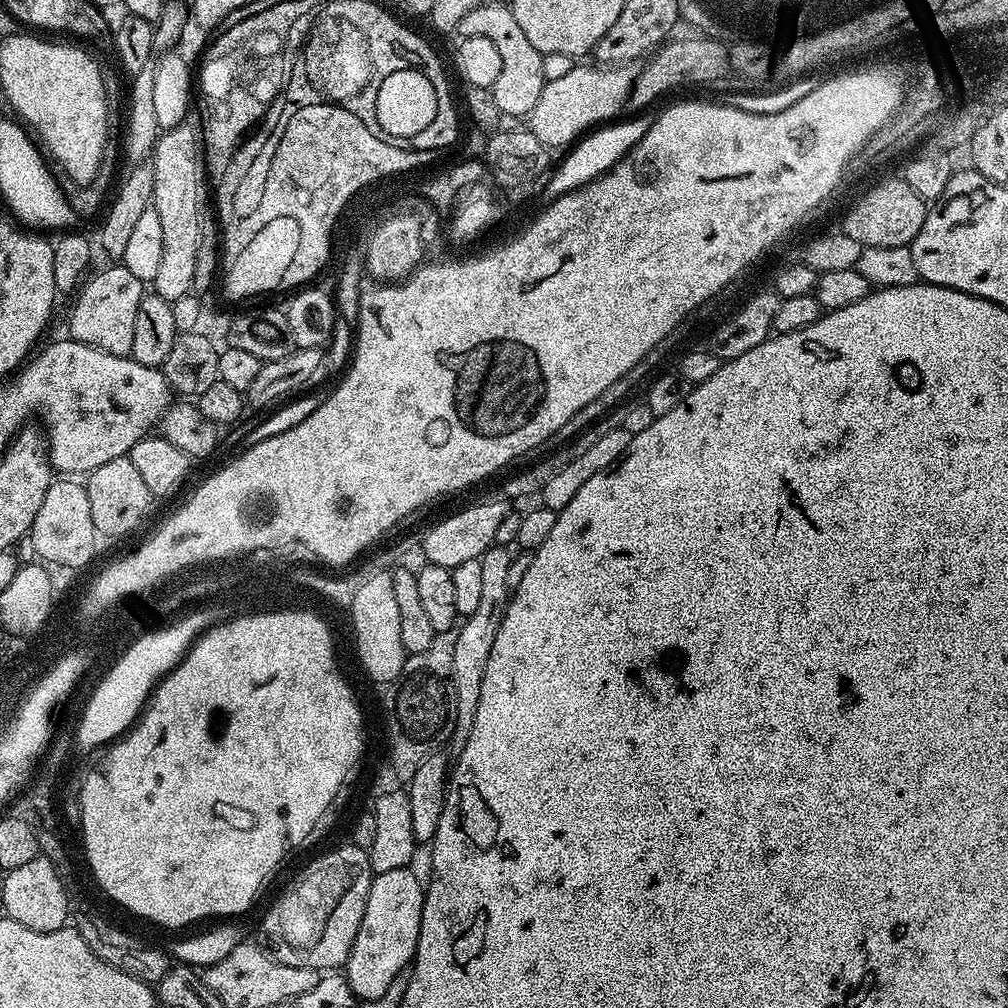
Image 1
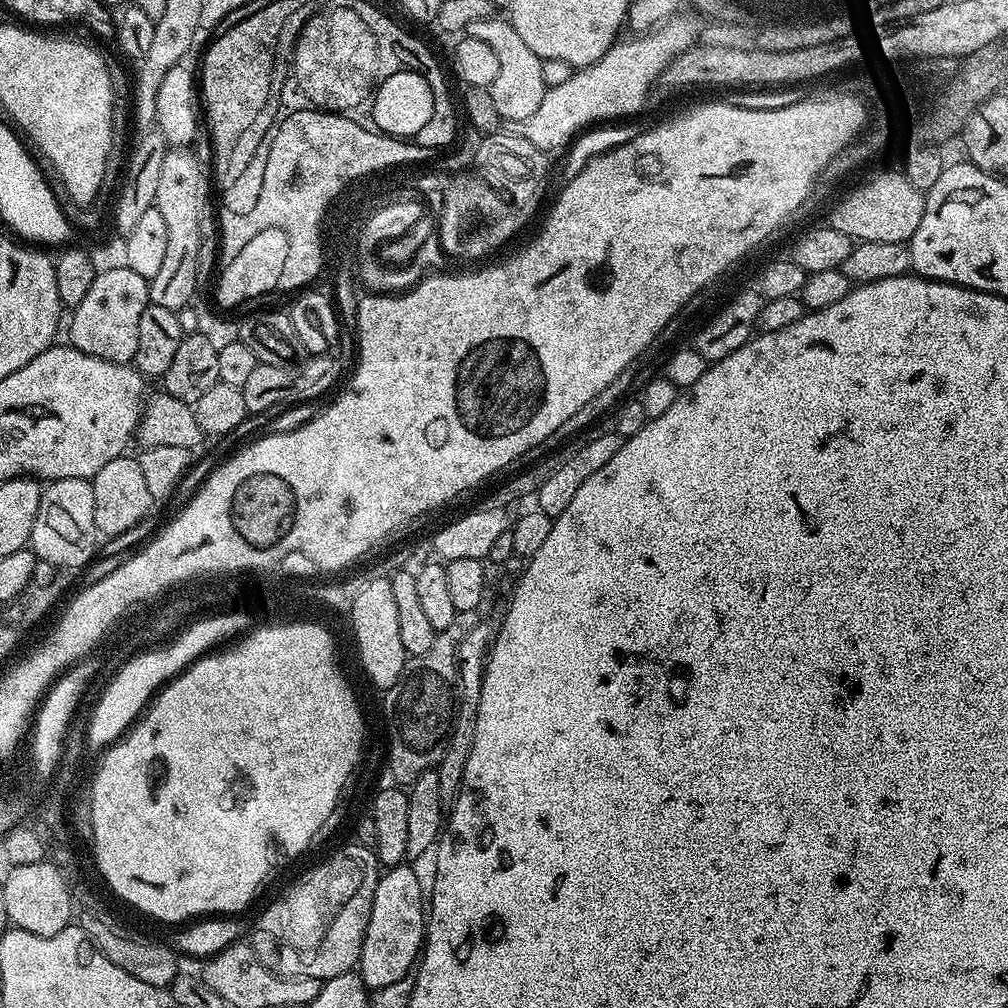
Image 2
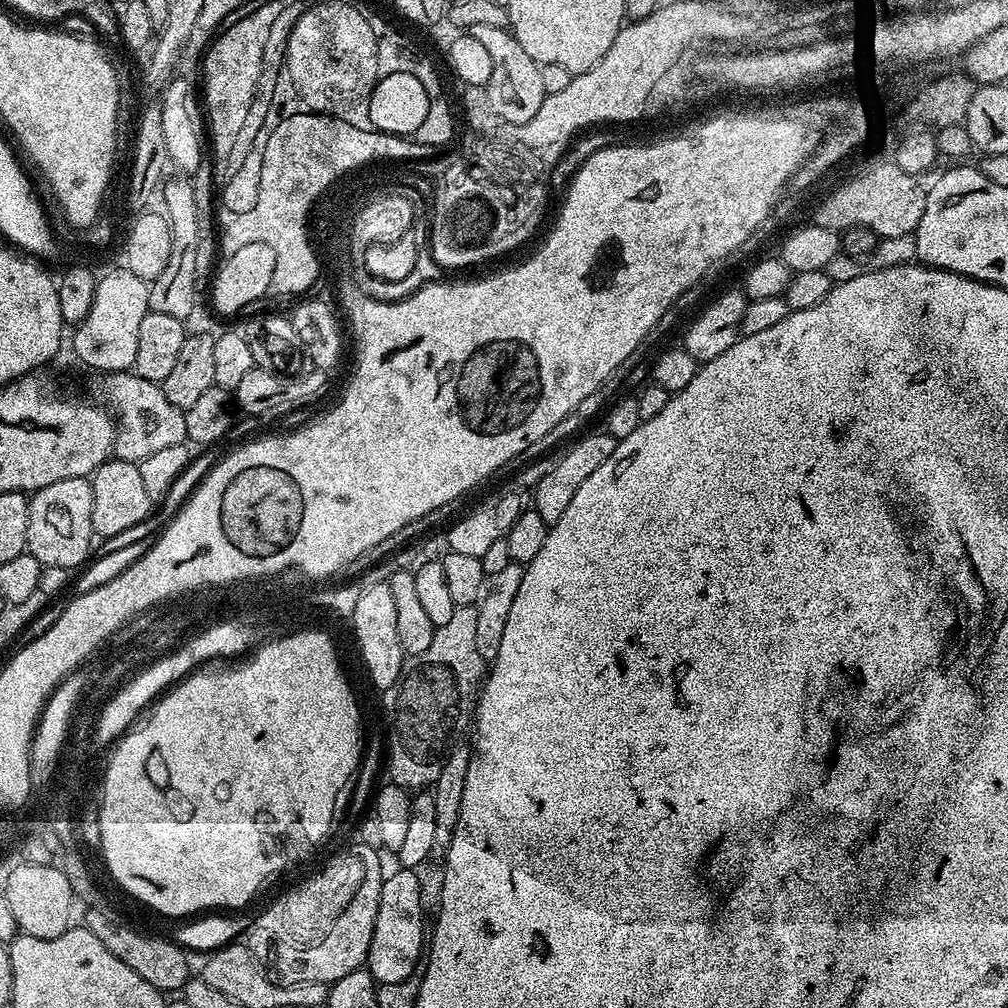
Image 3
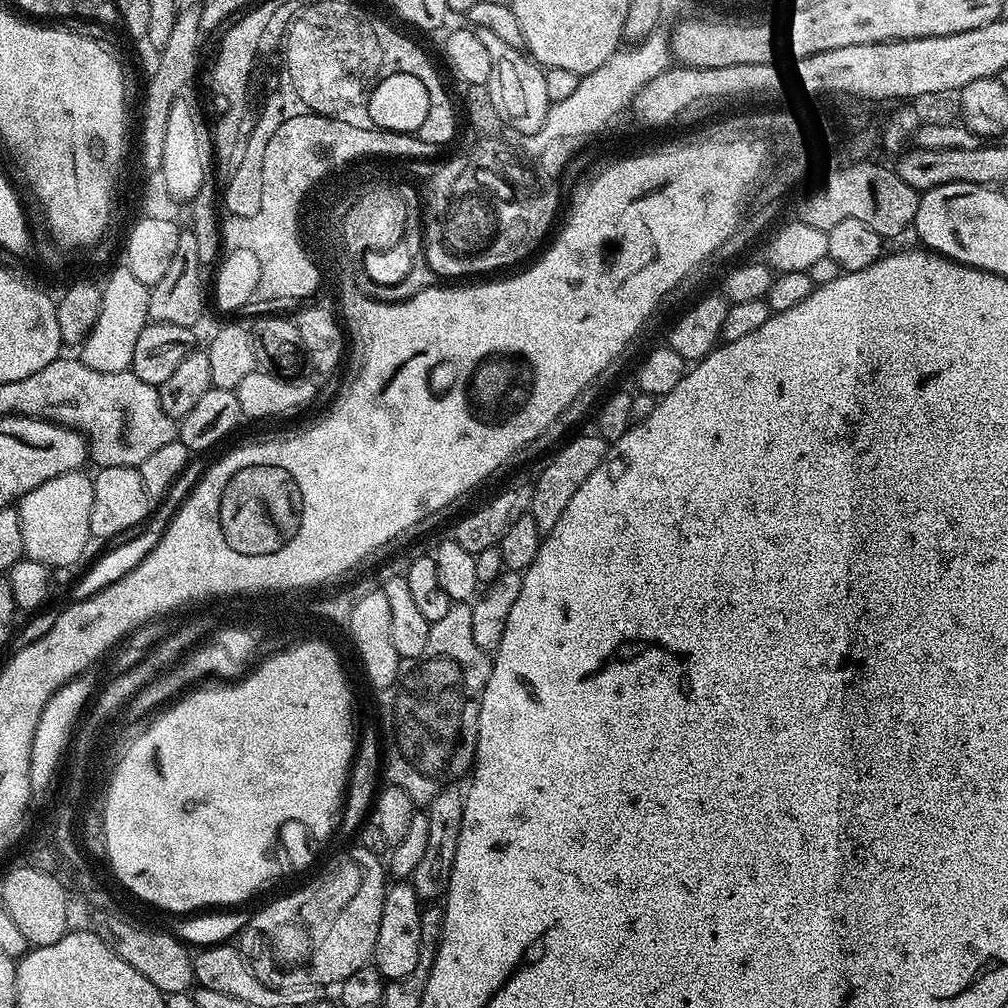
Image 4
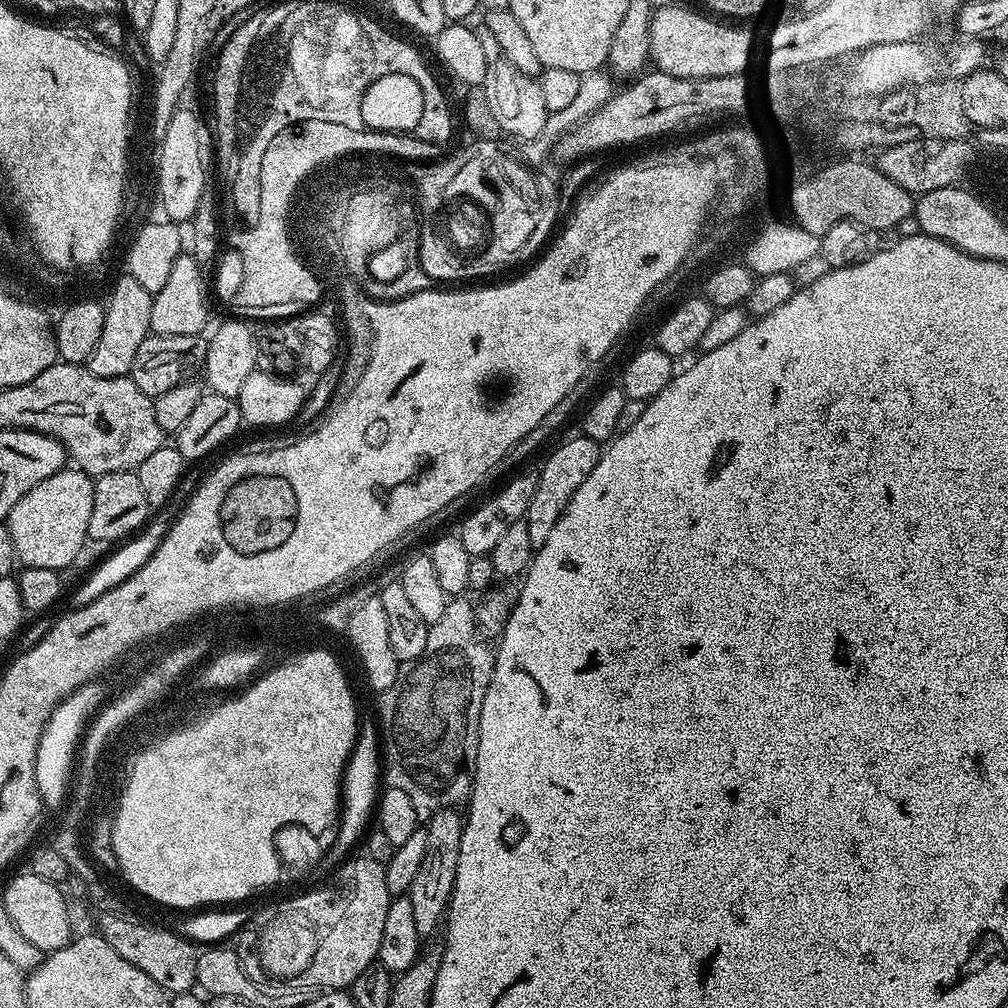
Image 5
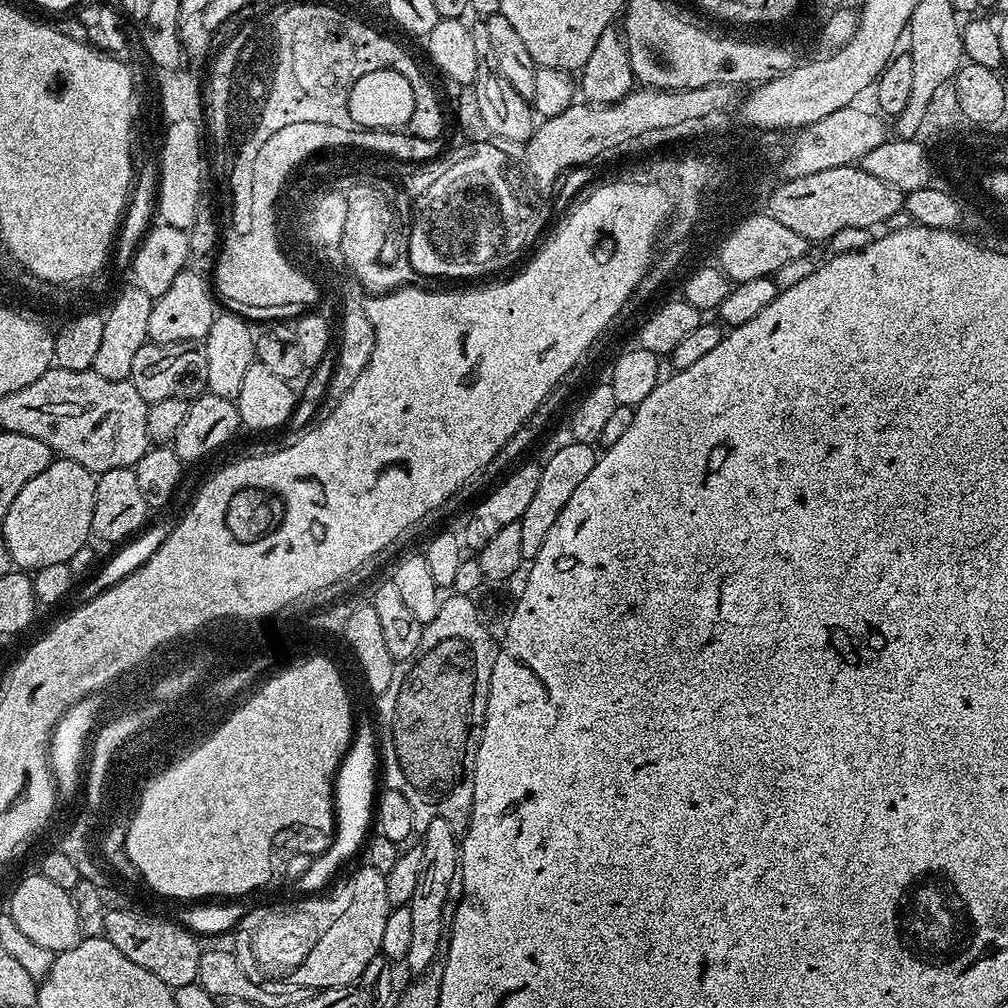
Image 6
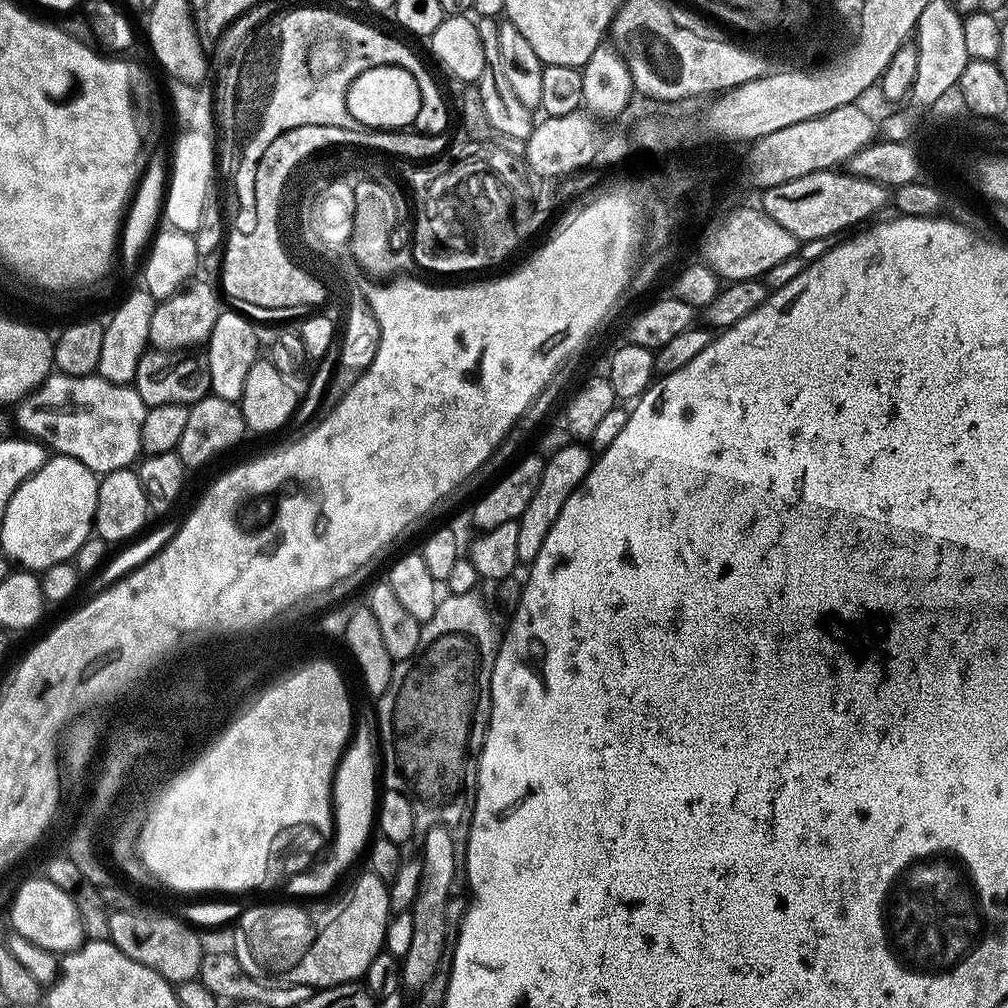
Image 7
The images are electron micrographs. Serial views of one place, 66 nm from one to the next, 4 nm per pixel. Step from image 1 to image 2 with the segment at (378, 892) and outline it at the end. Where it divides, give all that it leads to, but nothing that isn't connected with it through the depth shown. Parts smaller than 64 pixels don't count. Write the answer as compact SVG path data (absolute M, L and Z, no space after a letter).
M407 863L398 864L387 869L379 877L374 890L374 906L370 906L370 922L362 938L362 950L358 971L369 990L385 988L406 978L417 967L420 953L424 947L424 929L426 927L426 888L420 885L420 876Z

